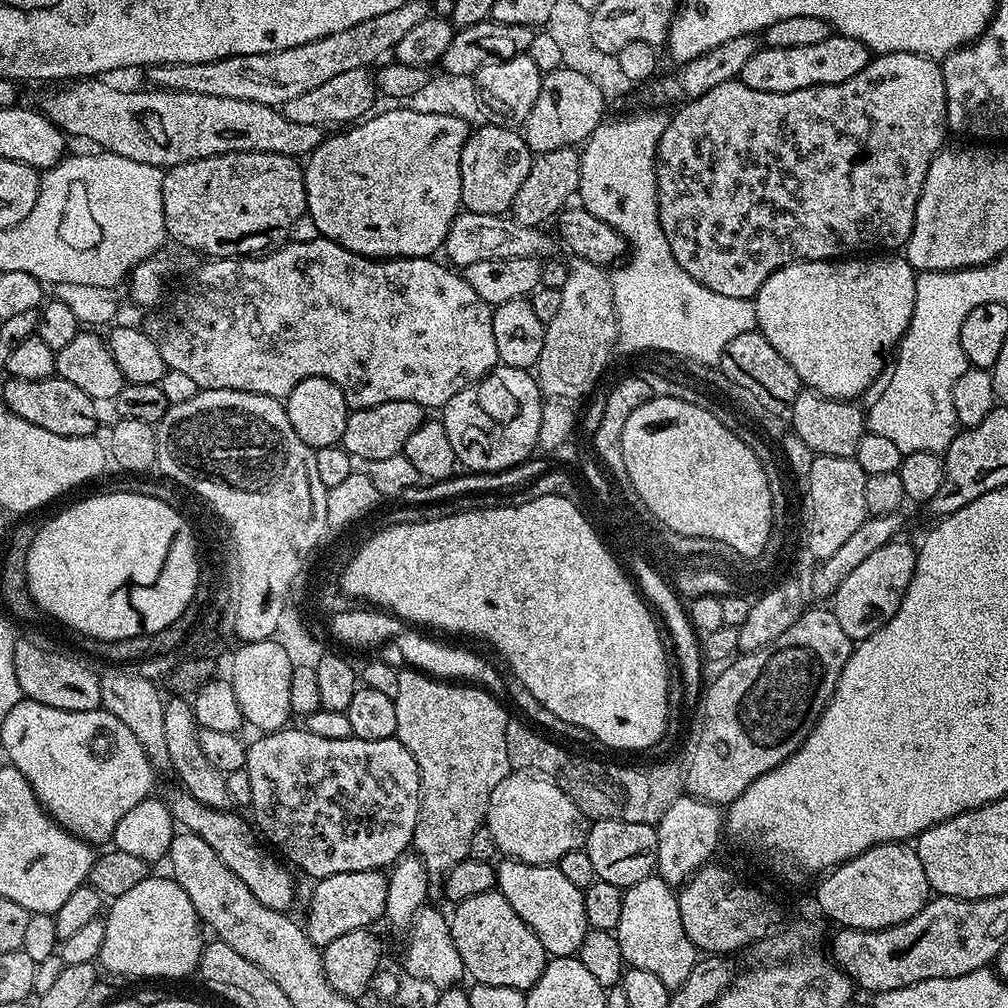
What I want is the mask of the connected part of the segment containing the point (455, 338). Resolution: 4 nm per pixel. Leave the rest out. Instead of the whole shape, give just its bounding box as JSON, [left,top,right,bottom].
[142,238,498,410]

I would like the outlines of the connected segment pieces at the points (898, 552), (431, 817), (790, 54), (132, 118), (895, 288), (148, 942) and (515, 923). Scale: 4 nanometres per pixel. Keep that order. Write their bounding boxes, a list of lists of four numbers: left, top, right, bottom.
[[830,539,917,642],[394,667,512,878],[738,34,870,92],[44,78,326,170],[754,254,917,401],[98,874,202,978],[450,890,546,990]]

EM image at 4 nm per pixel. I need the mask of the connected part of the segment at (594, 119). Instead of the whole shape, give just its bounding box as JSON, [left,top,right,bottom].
[522,67,606,154]

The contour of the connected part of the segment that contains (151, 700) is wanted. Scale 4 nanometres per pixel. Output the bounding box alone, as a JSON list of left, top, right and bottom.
[100,670,172,770]

